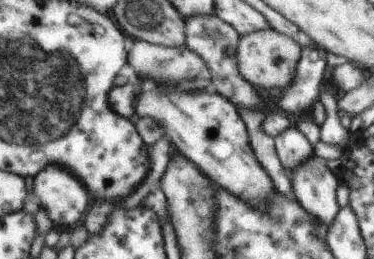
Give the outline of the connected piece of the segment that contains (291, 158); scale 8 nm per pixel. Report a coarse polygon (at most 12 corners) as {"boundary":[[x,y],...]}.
{"boundary":[[294,125],[275,135],[279,163],[287,173],[311,155]]}

